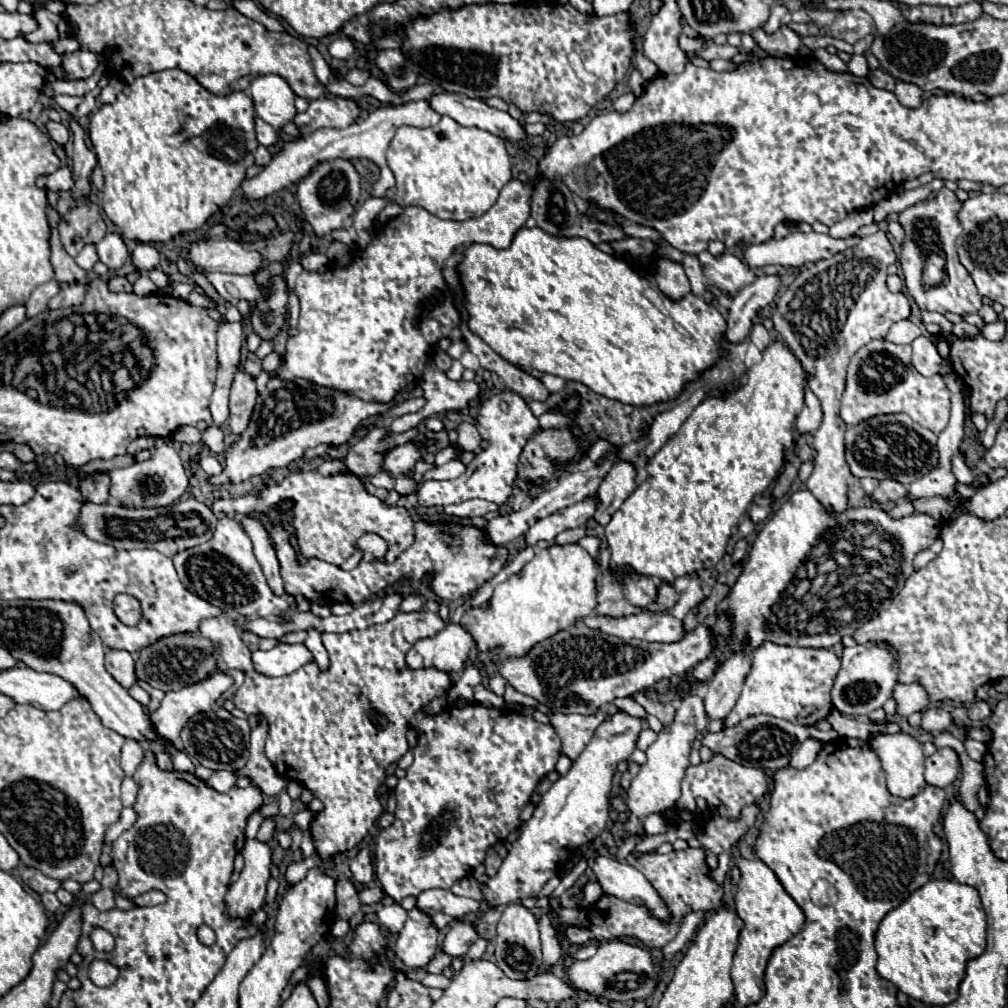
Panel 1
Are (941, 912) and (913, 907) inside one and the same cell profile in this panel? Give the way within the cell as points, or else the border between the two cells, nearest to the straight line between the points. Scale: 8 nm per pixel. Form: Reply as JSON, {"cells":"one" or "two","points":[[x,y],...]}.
{"cells":"one","points":[[927,911]]}

